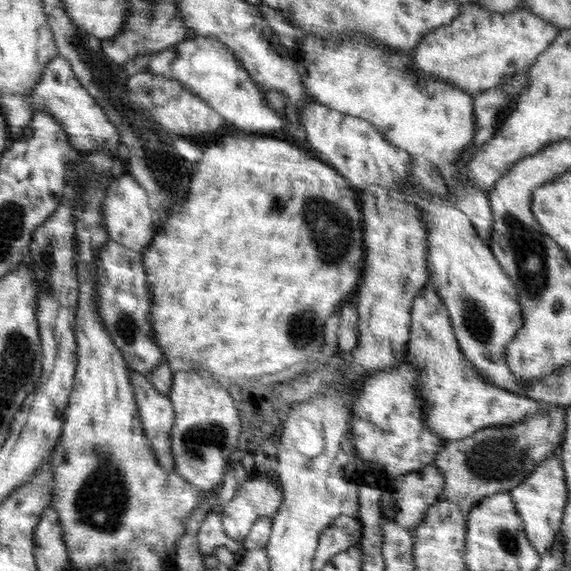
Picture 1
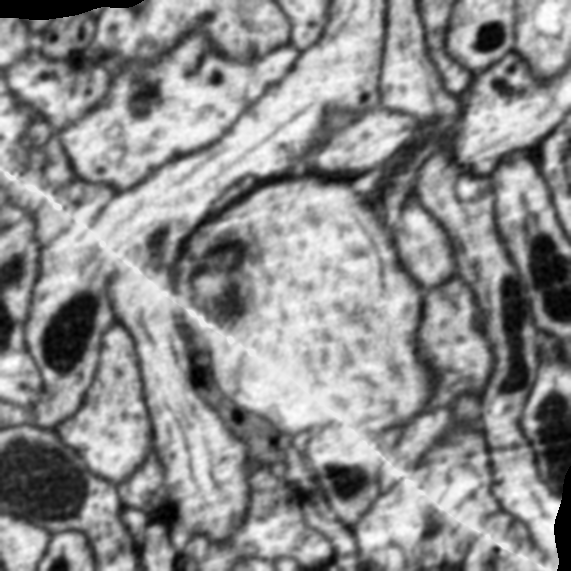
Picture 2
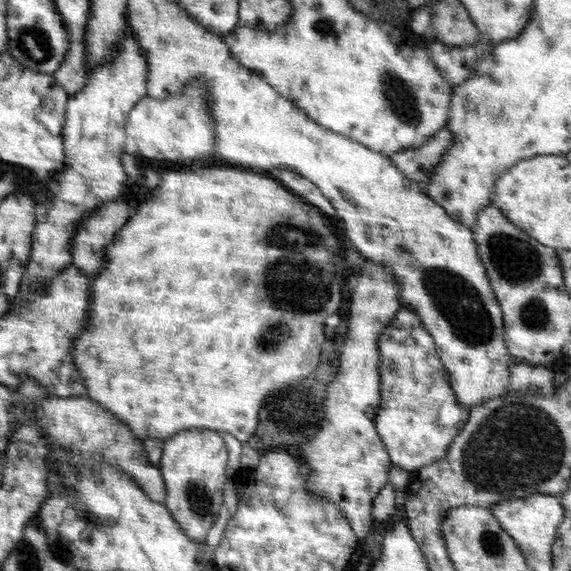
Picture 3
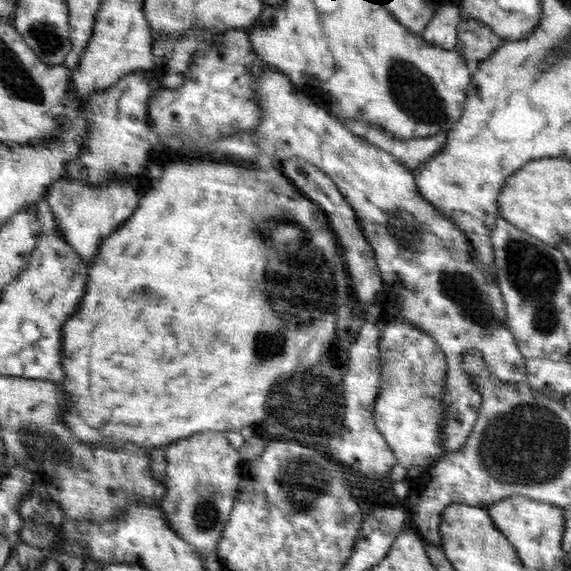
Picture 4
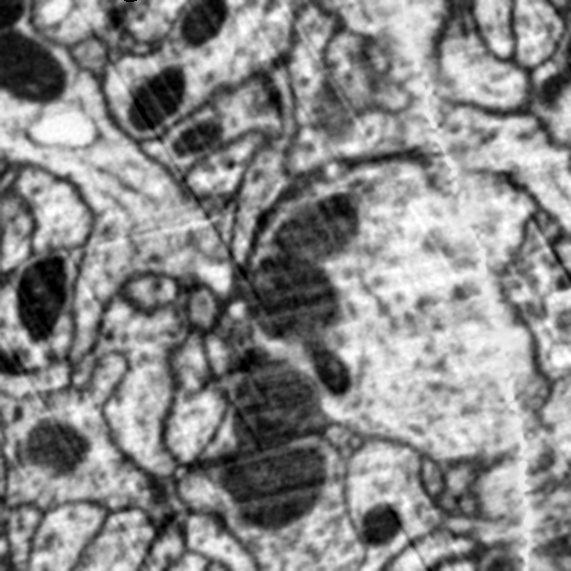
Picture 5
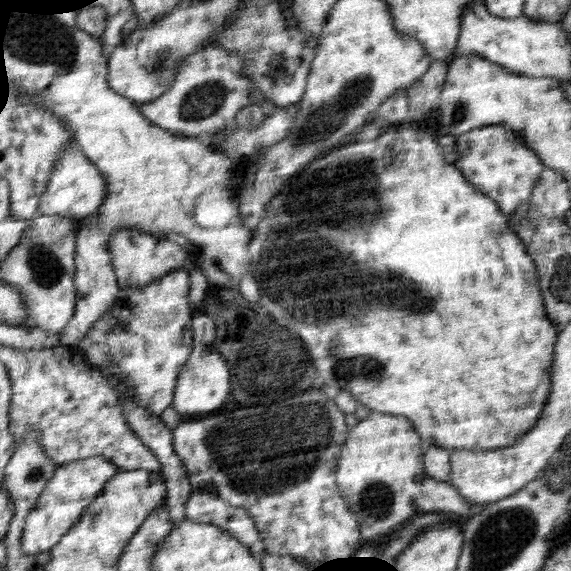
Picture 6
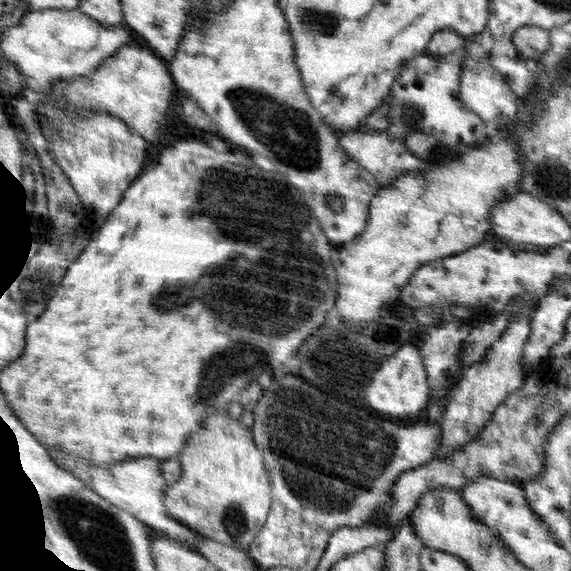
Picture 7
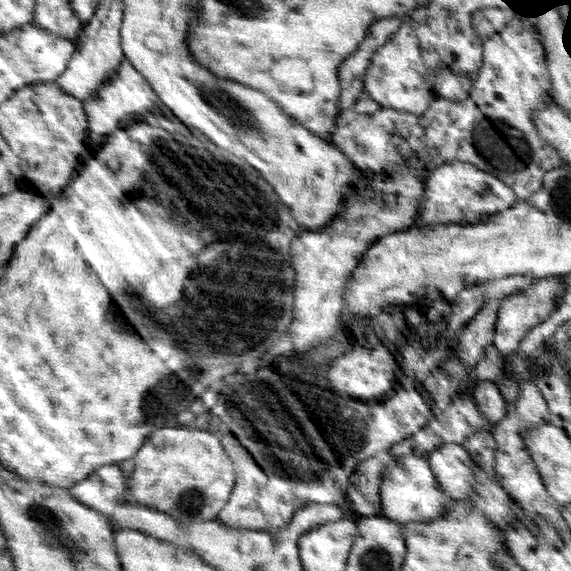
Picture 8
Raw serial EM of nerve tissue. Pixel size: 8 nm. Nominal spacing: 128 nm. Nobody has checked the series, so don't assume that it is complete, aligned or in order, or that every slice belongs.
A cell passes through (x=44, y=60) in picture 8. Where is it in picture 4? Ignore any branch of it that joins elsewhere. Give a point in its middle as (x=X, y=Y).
(x=121, y=44)

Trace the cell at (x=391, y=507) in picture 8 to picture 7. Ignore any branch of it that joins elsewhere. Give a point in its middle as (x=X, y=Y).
(x=443, y=522)

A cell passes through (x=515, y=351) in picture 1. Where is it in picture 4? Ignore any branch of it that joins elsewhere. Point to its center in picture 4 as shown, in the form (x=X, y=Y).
(x=553, y=318)

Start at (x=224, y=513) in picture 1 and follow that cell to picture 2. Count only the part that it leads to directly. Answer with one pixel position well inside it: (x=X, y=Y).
(x=272, y=531)

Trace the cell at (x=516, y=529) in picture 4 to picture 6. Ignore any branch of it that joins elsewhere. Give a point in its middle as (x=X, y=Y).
(x=73, y=485)

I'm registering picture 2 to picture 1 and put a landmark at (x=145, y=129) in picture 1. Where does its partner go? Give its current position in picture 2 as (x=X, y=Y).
(x=399, y=165)

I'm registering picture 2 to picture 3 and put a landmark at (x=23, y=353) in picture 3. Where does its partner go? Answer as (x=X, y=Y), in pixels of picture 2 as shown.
(x=522, y=363)

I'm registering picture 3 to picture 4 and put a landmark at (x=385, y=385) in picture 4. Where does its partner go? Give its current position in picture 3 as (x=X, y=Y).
(x=375, y=384)

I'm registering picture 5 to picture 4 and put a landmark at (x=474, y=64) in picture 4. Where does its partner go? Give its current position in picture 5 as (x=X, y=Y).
(x=96, y=72)

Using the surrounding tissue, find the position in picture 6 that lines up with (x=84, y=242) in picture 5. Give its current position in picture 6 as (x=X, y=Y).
(x=84, y=204)

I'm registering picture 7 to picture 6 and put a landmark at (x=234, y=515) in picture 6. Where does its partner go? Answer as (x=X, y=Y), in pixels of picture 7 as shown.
(x=353, y=538)

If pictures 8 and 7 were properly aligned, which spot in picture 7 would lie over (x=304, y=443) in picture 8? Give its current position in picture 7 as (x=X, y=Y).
(x=327, y=460)

